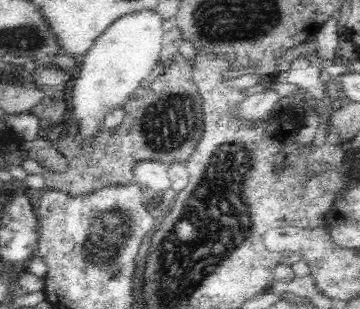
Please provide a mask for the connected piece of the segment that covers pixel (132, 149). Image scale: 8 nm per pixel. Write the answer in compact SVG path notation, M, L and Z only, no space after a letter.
M179 52L168 61L158 61L152 72L138 84L122 108L125 116L115 130L106 124L94 136L83 138L79 124L73 117L66 120L64 136L56 140L62 155L70 162L64 172L43 168L41 174L46 189L77 197L98 192L106 187L134 184L134 167L138 162L150 160L169 167L172 163L186 163L195 153L205 128L203 100L198 92L190 63Z

